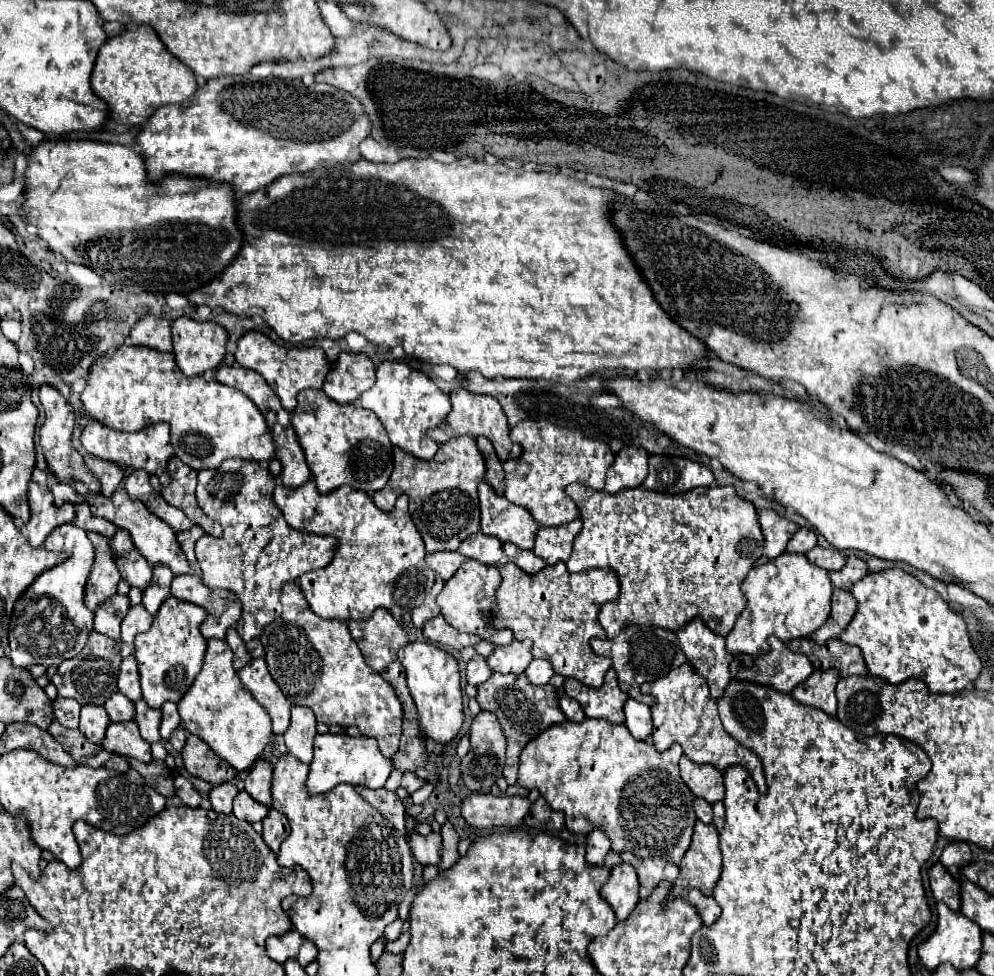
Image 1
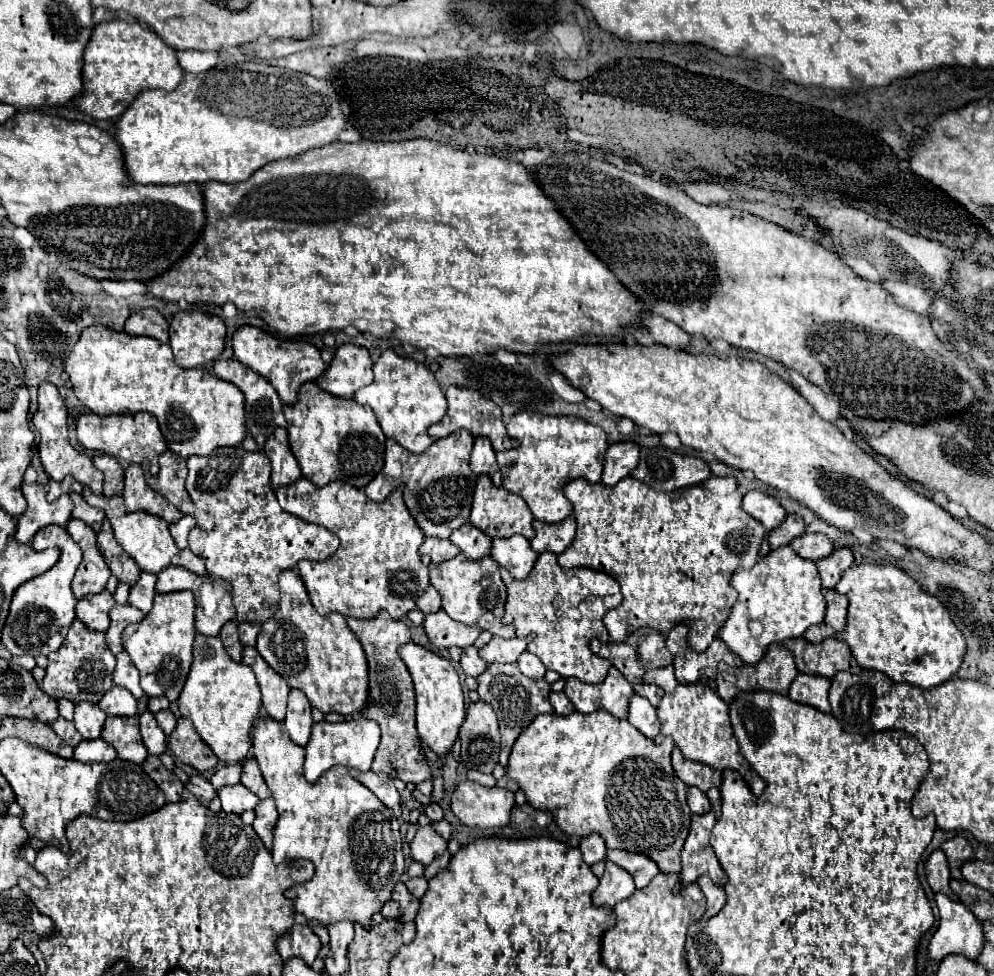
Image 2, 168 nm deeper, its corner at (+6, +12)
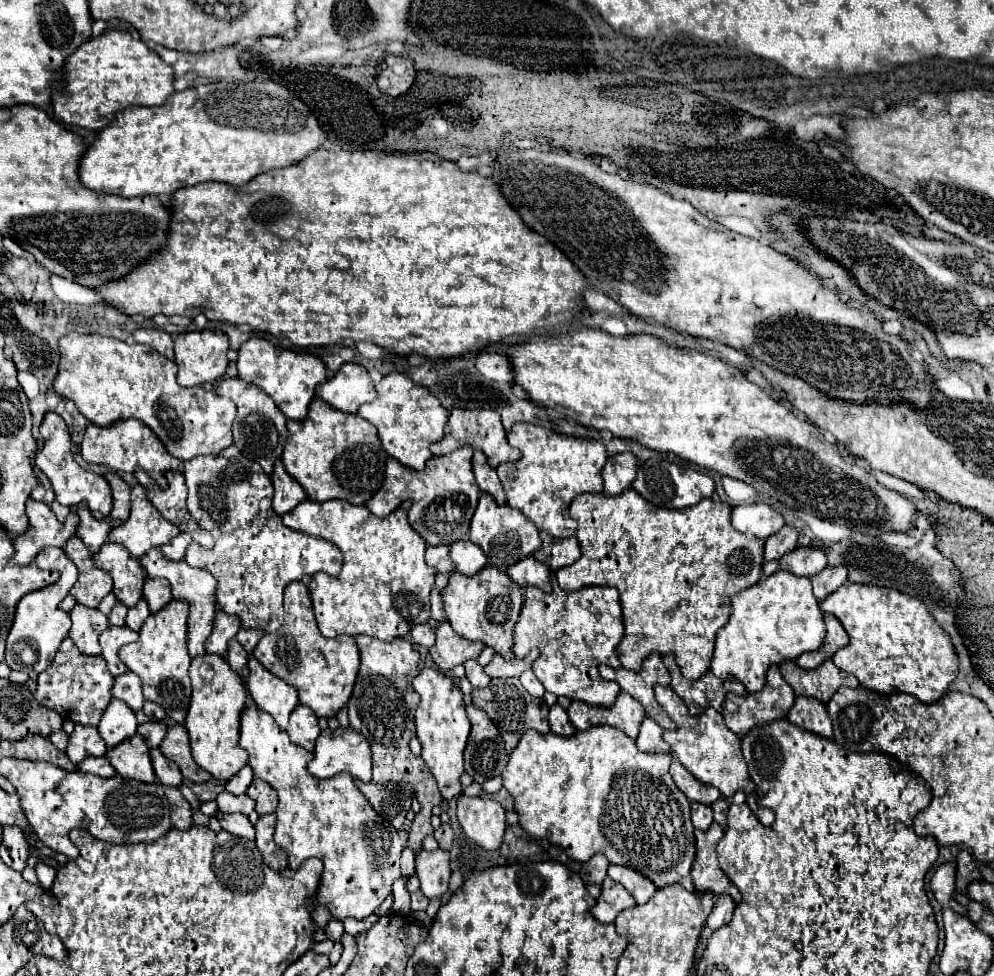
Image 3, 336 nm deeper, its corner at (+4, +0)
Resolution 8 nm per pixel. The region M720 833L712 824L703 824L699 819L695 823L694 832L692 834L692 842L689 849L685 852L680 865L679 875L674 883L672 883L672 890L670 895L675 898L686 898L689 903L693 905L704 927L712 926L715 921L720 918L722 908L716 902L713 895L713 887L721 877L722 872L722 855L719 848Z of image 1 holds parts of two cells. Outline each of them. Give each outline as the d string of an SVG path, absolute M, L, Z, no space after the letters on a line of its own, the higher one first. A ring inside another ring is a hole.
M695 823L692 842L685 852L680 865L679 875L670 895L685 898L688 891L698 888L706 896L713 895L713 887L721 877L722 855L719 848L720 833L712 824Z
M695 888L688 891L688 895L685 898L697 909L704 927L712 926L720 918L722 908L712 896L706 896L698 888Z

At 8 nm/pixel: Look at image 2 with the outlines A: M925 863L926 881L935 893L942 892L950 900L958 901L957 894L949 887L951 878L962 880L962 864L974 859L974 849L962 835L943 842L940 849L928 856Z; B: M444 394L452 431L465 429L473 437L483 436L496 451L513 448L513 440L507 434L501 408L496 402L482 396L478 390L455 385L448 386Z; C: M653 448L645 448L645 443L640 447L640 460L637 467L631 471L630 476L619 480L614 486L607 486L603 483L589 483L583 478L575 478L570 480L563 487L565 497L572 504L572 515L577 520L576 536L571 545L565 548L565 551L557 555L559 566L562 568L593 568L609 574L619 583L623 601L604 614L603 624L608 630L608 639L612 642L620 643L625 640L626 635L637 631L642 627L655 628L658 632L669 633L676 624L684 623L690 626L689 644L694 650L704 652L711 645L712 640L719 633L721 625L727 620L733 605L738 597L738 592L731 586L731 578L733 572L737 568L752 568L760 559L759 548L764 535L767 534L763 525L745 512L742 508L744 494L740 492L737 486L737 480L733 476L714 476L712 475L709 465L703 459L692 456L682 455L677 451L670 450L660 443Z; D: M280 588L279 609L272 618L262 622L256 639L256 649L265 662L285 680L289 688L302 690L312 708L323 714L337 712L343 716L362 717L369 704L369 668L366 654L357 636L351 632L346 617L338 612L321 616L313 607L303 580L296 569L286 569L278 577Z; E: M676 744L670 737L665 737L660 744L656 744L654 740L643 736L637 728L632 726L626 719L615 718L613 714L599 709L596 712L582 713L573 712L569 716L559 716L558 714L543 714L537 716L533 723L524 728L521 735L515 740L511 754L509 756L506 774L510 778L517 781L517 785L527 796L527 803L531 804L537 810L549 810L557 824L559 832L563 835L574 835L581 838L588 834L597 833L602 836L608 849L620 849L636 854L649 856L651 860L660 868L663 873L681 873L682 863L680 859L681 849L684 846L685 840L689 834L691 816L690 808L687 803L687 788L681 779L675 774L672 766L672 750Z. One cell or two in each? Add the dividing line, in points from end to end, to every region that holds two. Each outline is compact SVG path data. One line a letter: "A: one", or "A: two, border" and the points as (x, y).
A: two, border (939, 849), (946, 857), (949, 874), (952, 877)
B: one
C: two, border (630, 476), (640, 479), (660, 491), (678, 490), (700, 483), (712, 476)
D: one
E: one

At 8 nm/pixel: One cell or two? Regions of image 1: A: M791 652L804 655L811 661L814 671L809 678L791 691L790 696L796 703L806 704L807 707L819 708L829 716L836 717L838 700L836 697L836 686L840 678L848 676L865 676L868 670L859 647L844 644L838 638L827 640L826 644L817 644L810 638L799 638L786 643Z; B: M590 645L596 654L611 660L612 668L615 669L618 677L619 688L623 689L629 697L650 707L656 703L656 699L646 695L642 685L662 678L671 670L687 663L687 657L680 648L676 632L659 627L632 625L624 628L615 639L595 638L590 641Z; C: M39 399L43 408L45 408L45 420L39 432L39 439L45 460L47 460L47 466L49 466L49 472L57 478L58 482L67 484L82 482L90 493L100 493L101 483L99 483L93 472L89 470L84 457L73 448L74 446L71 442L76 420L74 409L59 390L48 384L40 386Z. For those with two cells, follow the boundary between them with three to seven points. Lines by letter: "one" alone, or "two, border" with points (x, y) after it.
A: two, border (814, 671), (835, 670), (840, 677)
B: one
C: one

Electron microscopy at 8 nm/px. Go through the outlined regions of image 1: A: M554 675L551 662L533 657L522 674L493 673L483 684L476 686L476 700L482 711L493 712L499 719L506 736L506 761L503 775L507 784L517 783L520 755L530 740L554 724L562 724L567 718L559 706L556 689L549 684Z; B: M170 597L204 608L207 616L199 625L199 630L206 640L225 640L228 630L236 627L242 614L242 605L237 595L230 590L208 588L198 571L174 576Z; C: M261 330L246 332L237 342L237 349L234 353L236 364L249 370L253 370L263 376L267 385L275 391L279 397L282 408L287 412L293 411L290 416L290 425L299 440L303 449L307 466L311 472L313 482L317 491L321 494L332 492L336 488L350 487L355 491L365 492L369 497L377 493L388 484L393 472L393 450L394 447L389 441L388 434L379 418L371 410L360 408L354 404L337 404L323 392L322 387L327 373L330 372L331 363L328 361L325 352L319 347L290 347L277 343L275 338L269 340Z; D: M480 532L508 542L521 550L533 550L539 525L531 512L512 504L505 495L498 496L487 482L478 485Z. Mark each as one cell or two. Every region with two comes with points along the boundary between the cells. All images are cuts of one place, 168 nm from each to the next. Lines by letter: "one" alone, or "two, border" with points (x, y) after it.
A: two, border (524, 672), (524, 676), (534, 685), (548, 683)
B: one
C: two, border (321, 389), (306, 388), (302, 390), (296, 396), (296, 405), (291, 410)
D: one

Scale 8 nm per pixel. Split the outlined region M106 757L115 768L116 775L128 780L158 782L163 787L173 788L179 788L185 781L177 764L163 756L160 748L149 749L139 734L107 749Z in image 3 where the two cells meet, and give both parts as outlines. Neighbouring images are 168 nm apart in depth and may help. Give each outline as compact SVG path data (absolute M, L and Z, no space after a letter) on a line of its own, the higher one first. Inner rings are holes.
M139 734L131 736L115 748L107 749L106 757L115 768L116 775L138 782L157 782L150 749Z
M160 748L150 749L150 755L158 783L161 783L163 787L173 788L179 788L181 784L184 784L185 779L177 764L163 756Z

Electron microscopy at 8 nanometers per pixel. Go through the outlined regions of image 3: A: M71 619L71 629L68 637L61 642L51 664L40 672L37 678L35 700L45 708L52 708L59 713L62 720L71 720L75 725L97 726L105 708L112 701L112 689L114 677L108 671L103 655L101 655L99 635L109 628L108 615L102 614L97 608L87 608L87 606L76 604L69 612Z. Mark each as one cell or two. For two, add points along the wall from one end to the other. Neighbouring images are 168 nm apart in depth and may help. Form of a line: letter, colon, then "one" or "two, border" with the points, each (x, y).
A: two, border (67, 637), (82, 653), (87, 655), (100, 654)

